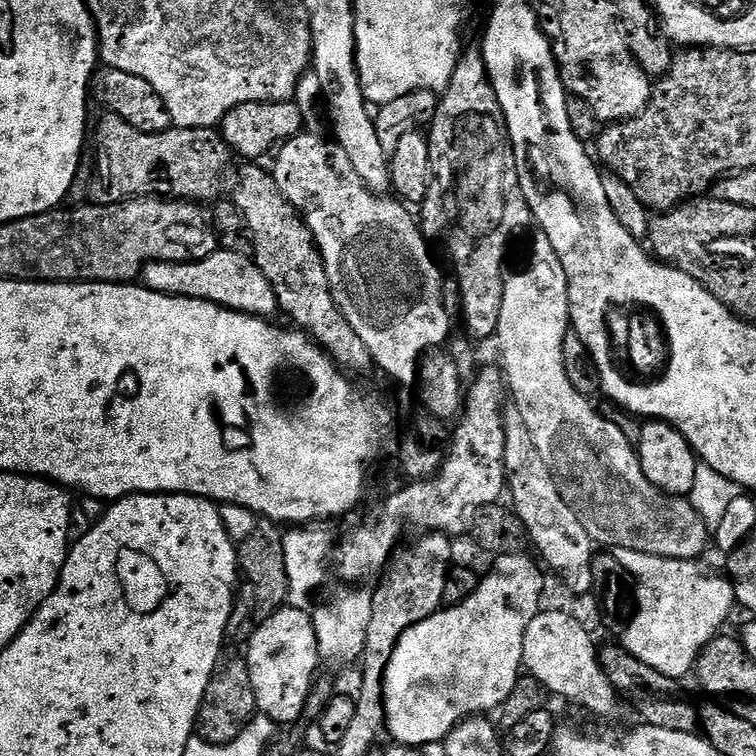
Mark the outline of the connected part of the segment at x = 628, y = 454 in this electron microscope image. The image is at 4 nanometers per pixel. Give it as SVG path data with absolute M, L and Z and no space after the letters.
M539 230L533 232L532 241L528 244L528 265L521 272L514 273L513 276L512 273L505 275L504 293L502 294L502 318L498 318L498 330L495 334L495 339L497 341L500 340L500 356L504 359L502 376L506 381L507 391L510 393L511 403L512 400L516 403L513 404L514 410L520 415L522 422L526 422L526 430L530 430L530 438L534 438L534 446L538 446L538 454L542 454L542 462L546 462L546 470L550 470L553 482L558 486L558 494L562 494L566 506L570 506L570 510L574 510L578 522L582 522L586 534L590 534L593 545L600 546L600 544L605 544L608 547L605 549L608 550L625 548L642 554L654 554L655 556L674 558L675 560L700 560L703 557L703 552L707 550L708 544L710 548L710 536L705 529L704 523L700 521L699 514L694 510L692 501L683 495L670 496L668 493L655 488L642 470L639 455L634 453L634 447L626 441L625 435L622 434L621 430L618 430L614 423L608 422L606 418L600 416L594 407L593 401L589 397L583 396L570 382L570 378L566 374L566 362L562 354L562 342L570 331L566 270L562 270L562 262L554 250L552 237Z

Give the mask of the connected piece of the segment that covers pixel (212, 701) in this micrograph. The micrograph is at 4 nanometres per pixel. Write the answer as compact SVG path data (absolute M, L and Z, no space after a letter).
M240 650L221 652L214 666L214 674L210 674L210 682L206 686L206 694L202 698L202 706L198 710L195 735L211 744L229 744L242 734L244 727L257 715L254 686L250 682L250 670L245 653Z

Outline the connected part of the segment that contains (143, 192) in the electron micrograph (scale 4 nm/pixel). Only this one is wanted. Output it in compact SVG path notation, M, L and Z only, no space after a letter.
M105 111L103 115L96 124L96 156L100 159L100 172L98 168L98 179L90 188L90 200L93 205L119 204L121 200L142 196L189 202L215 202L221 199L224 175L228 172L228 163L234 160L234 153L227 142L221 139L221 133L216 128L173 126L158 134L142 134L142 130L134 130L134 126L130 126L113 112Z

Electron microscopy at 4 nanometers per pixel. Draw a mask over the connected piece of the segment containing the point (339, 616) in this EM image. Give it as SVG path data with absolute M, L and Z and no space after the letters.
M296 526L284 532L284 561L288 575L288 600L291 607L310 609L314 622L314 630L318 638L320 655L332 664L355 665L364 655L366 630L370 630L370 614L372 613L372 592L357 590L352 586L340 586L337 592L328 596L325 604L316 604L316 592L330 576L329 560L334 551L334 539L324 526Z

